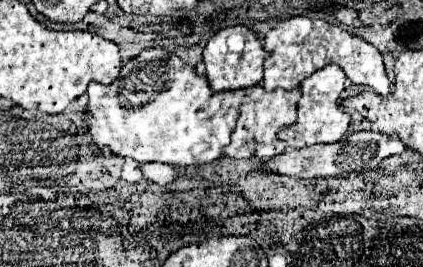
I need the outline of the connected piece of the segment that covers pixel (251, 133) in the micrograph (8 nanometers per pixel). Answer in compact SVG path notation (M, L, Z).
M253 86L247 90L231 90L231 92L215 92L213 98L209 100L207 110L229 110L231 106L239 108L239 118L237 118L237 128L231 134L231 144L223 148L225 156L229 158L243 158L243 160L267 160L273 156L283 154L287 148L285 142L277 138L277 132L283 126L289 126L297 118L297 102L301 98L301 90L295 88L291 92L287 90L275 90L267 92L261 86Z

